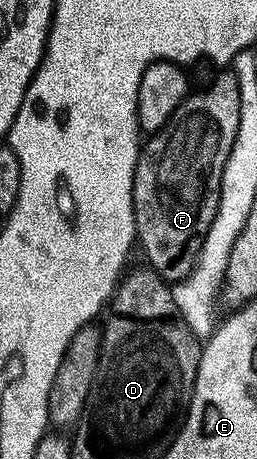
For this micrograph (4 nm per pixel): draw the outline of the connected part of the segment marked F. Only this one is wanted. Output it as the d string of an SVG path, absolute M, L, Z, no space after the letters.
M222 70L219 72L222 73L203 92L194 90L187 95L185 102L174 111L172 118L166 123L166 127L161 128L159 132L153 133L147 139L150 141L147 144L145 141L141 145L138 154L138 165L134 171L134 235L136 244L139 249L142 247L142 252L146 255L147 261L145 260L145 263L167 282L182 280L196 266L202 243L212 226L212 218L216 214L218 203L220 202L220 182L222 181L224 162L228 162L228 154L232 150L232 142L235 141L238 127L240 126L240 82L236 82L233 71Z

